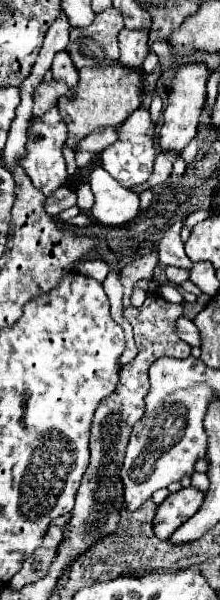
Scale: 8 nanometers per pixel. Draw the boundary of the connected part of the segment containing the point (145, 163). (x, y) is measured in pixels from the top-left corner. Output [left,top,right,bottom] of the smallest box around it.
[101,109,155,187]

